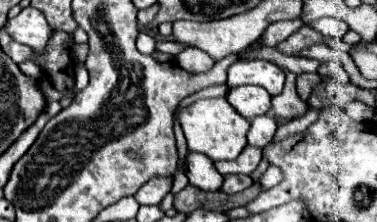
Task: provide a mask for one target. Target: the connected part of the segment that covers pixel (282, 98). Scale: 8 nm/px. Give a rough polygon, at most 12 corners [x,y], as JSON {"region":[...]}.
{"region":[[288,70],[282,94],[272,98],[280,118],[300,118],[308,106],[296,94],[296,76]]}

